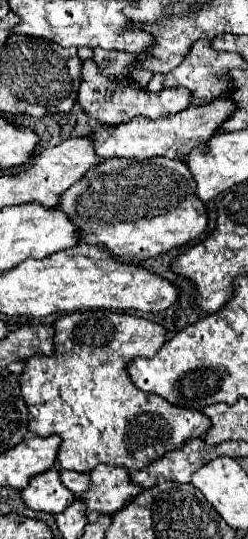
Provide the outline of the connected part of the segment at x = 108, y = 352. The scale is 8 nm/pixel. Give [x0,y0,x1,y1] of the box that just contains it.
[19,310,209,472]

